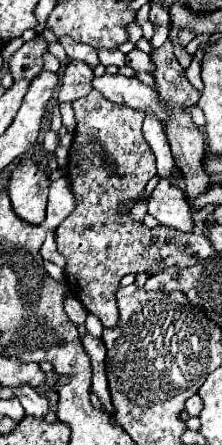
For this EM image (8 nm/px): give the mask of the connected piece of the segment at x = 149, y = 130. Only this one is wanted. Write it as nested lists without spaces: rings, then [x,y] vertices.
[[[149,116],[145,118],[143,122],[143,136],[145,140],[149,142],[155,158],[157,158],[157,172],[161,178],[165,178],[173,168],[173,154],[171,154],[171,148],[169,148],[169,142],[167,142],[167,136],[163,132],[163,126],[159,124],[159,120],[151,120]]]

